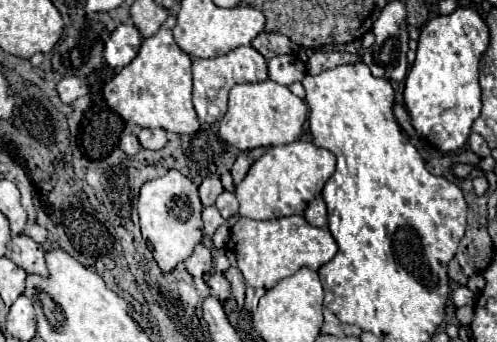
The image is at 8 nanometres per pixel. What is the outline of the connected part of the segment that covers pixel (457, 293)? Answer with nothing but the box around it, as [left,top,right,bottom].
[452,286,477,307]

